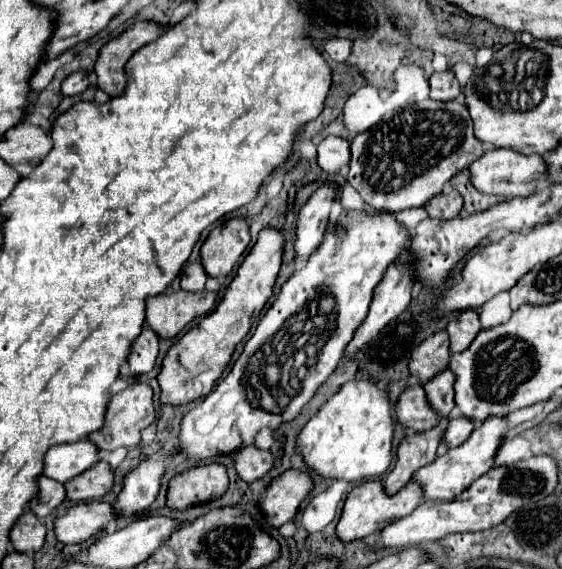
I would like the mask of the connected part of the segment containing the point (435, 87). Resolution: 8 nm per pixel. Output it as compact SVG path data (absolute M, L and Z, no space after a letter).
M450 70L434 72L430 76L430 98L432 100L446 102L446 100L454 100L458 94L460 94L460 84Z

